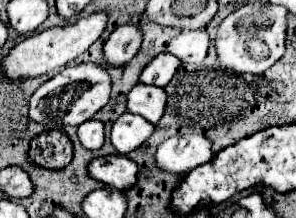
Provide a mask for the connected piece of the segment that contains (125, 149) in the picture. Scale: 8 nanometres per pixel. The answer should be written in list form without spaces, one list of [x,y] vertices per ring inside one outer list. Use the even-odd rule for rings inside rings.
[[[125,112],[111,130],[111,142],[119,154],[129,154],[137,150],[151,134],[155,126],[147,122],[143,116]]]

